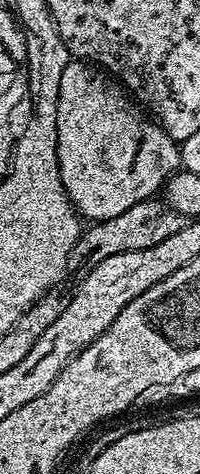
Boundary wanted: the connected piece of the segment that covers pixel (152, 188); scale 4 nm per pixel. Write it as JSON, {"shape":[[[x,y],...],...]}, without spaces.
{"shape":[[[72,58],[67,62],[65,69],[61,73],[61,85],[57,93],[57,161],[59,162],[59,172],[61,173],[61,185],[65,189],[71,204],[84,220],[98,221],[100,219],[108,219],[109,217],[117,217],[117,213],[125,213],[125,209],[133,209],[133,205],[158,196],[167,180],[176,171],[180,170],[181,147],[180,144],[169,137],[169,133],[165,133],[165,129],[160,127],[151,118],[150,114],[145,113],[144,108],[135,102],[122,83],[112,79],[106,71],[90,63],[84,63],[82,59]]]}

